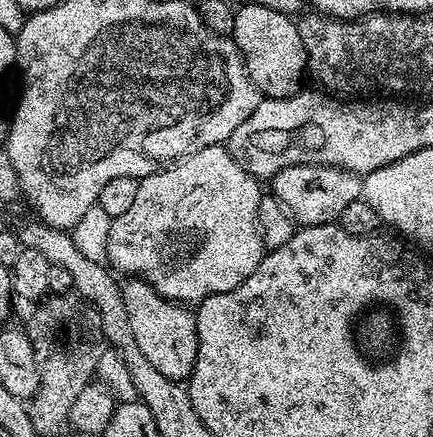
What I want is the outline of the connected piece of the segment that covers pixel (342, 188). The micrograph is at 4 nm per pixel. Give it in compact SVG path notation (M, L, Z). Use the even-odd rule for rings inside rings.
M289 166L272 179L272 193L290 210L299 227L337 223L348 204L362 198L362 178L335 166Z

